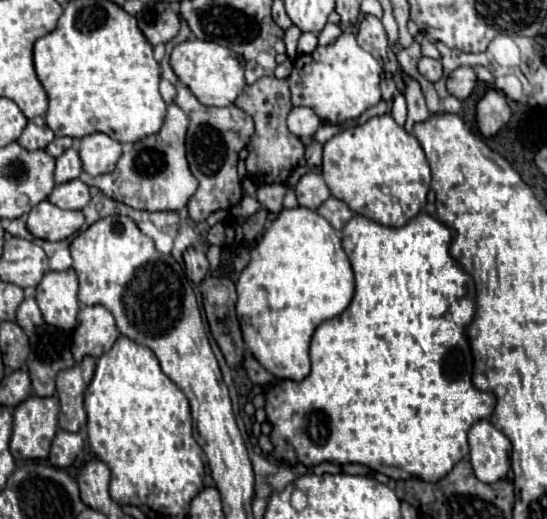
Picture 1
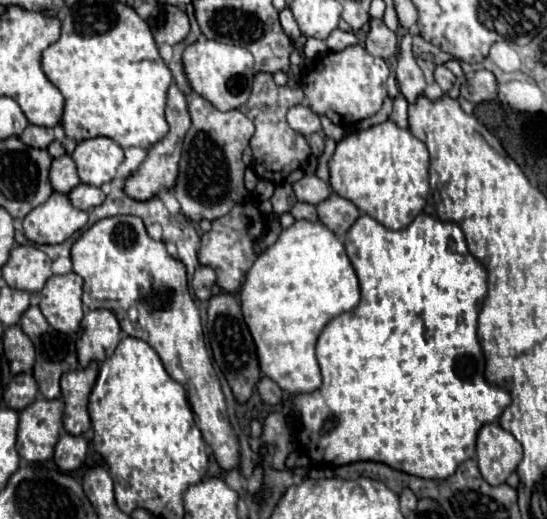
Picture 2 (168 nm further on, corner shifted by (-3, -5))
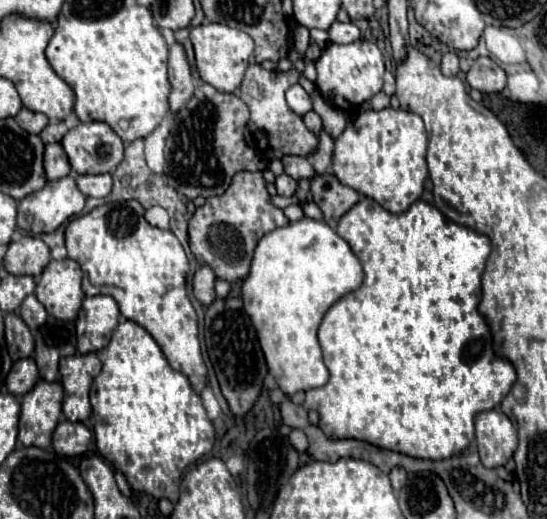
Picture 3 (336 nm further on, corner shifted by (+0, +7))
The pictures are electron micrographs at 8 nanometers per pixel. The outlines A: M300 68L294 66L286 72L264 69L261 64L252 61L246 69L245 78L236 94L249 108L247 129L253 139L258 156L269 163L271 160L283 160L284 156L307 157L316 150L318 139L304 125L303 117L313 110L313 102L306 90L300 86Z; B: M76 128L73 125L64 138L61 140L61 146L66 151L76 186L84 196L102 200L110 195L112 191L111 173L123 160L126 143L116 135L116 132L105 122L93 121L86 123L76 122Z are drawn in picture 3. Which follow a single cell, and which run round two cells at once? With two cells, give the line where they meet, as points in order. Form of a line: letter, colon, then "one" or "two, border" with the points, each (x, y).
A: two, border (297, 83), (294, 83), (284, 93), (284, 99), (287, 105), (302, 117)
B: two, border (110, 173), (92, 174), (74, 174)

